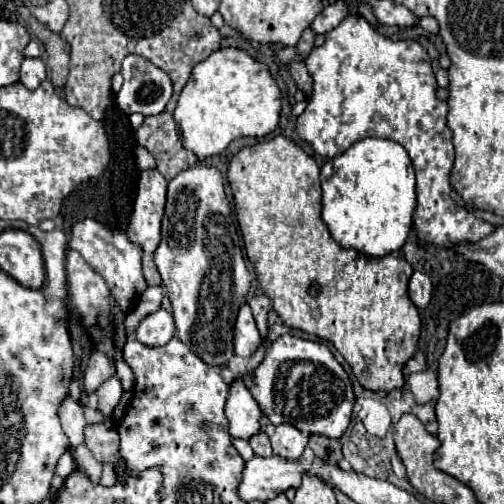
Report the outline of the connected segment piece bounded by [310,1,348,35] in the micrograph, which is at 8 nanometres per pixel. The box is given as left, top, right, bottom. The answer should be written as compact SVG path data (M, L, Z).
M336 1L334 5L328 5L310 25L310 29L314 31L314 35L324 35L328 31L332 31L344 17L348 15L348 9L344 5L344 1Z

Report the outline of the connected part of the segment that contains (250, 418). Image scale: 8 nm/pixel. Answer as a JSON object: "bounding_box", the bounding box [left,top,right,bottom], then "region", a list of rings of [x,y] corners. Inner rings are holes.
{"bounding_box":[226,379,262,441],"region":[[[236,379],[230,385],[230,395],[226,401],[226,417],[230,421],[230,435],[234,439],[248,441],[250,437],[262,431],[262,425],[260,425],[262,411],[254,401],[252,393],[244,387],[240,379]]]}

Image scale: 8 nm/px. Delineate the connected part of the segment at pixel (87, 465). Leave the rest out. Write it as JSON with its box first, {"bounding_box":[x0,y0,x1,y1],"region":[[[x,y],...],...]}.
{"bounding_box":[72,445,102,483],"region":[[[78,445],[72,449],[72,457],[76,459],[78,469],[92,481],[92,483],[100,483],[100,475],[102,475],[102,463],[94,459],[94,455],[90,453],[90,449],[86,445]]]}

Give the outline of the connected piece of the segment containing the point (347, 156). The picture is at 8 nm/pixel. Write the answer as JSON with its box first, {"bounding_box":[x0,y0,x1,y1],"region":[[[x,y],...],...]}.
{"bounding_box":[320,139,416,257],"region":[[[362,139],[320,170],[322,221],[332,239],[368,257],[400,251],[416,211],[416,175],[406,149],[388,139]]]}

